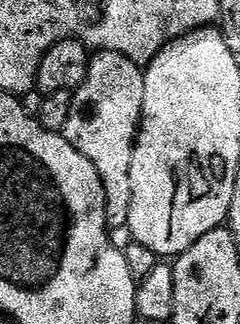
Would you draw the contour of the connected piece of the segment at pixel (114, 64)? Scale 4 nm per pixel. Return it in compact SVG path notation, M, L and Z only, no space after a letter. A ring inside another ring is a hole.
M97 50L89 57L86 80L72 91L70 114L62 131L64 139L98 168L106 196L106 224L112 232L123 231L128 225L130 164L134 160L143 103L144 70L118 52Z

